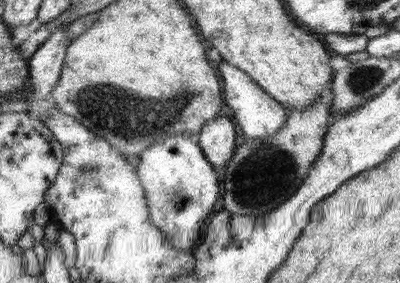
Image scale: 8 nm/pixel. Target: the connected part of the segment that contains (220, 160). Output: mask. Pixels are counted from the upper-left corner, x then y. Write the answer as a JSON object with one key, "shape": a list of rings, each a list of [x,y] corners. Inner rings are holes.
{"shape":[[[221,114],[202,128],[198,139],[206,159],[218,171],[232,159],[236,149],[236,125]]]}

